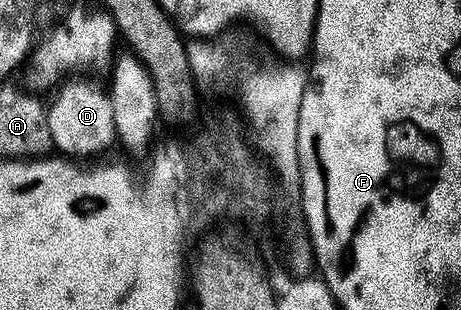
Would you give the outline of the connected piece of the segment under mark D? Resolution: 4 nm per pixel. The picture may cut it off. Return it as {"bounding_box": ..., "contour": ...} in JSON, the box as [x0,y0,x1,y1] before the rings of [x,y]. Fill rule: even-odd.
{"bounding_box":[46,78,117,158],"contour":[[[67,78],[54,89],[51,104],[46,105],[49,134],[53,134],[54,151],[67,158],[99,158],[117,137],[113,126],[113,102],[110,91],[95,78]]]}

